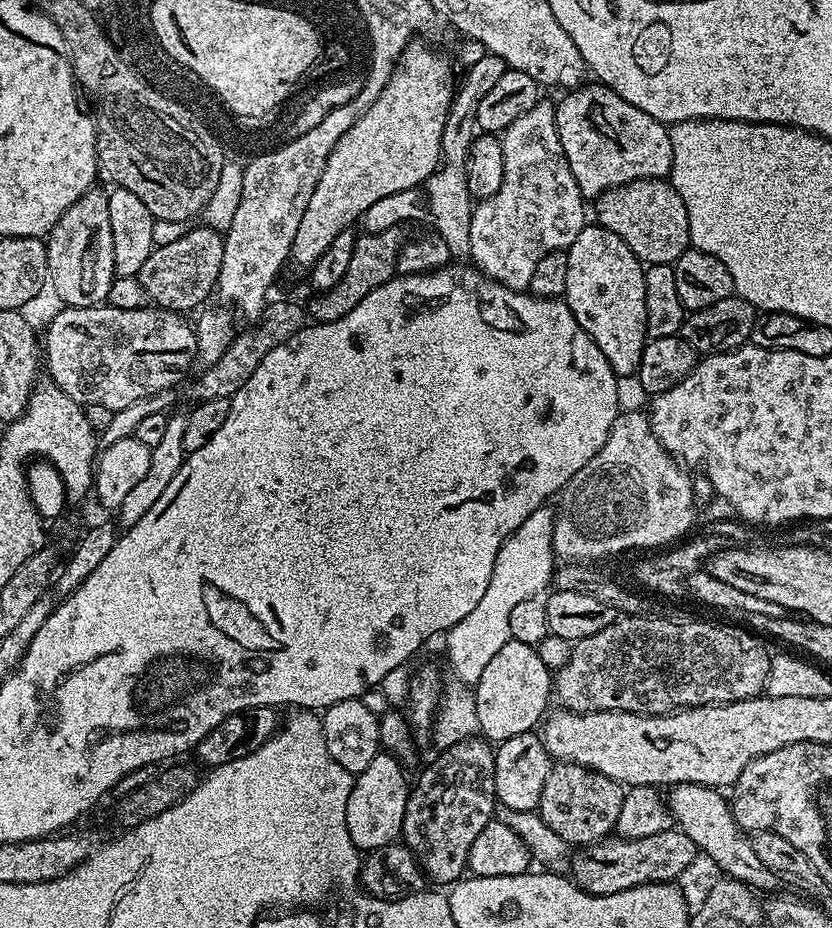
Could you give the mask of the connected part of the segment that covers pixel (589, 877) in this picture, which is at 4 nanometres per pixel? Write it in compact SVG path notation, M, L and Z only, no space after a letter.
M673 826L646 838L621 840L605 838L594 844L577 847L571 853L571 875L575 884L591 896L618 894L643 884L666 884L679 881L679 876L695 862L698 849L686 834Z

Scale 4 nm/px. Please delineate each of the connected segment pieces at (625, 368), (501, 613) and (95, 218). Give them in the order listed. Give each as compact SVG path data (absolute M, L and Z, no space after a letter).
M585 226L574 238L574 242L567 248L566 258L566 290L563 299L568 309L574 314L578 326L594 338L598 350L606 354L606 362L616 371L617 377L631 377L642 362L642 350L648 343L648 331L646 330L646 282L644 281L645 265L610 230L599 226Z
M551 507L539 508L530 514L530 518L526 518L526 522L522 522L522 526L518 526L518 530L505 538L496 555L490 583L482 593L482 602L478 602L478 606L474 606L474 610L470 610L462 622L448 629L443 637L448 664L462 683L475 686L478 678L482 678L490 658L494 658L494 654L498 654L498 650L502 650L502 646L512 639L510 613L514 605L540 594L540 591L543 593L553 583L554 565L558 560L552 551L552 527L555 521Z
M100 186L89 188L86 194L58 218L58 222L52 227L52 231L46 237L48 245L48 284L56 291L56 296L61 305L70 308L94 308L103 305L107 301L110 286L116 279L116 267L114 266L114 230L110 230L110 202L108 192L100 189Z

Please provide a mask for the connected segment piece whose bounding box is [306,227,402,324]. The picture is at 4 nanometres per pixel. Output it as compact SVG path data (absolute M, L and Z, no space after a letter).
M399 227L388 228L384 232L369 232L356 236L356 241L350 254L350 270L346 270L346 278L338 282L330 290L313 295L313 300L306 304L306 312L317 324L325 324L331 320L342 318L342 314L350 314L370 290L382 286L386 281L397 275L396 259L402 247Z

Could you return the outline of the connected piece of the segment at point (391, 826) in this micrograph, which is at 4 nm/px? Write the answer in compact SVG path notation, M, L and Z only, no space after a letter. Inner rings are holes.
M381 750L370 761L370 766L366 766L366 770L355 773L352 789L346 798L346 827L351 832L358 833L361 845L395 844L401 839L402 818L410 791L410 780L404 777L403 768L405 767L391 752ZM356 812L360 812L357 824Z

